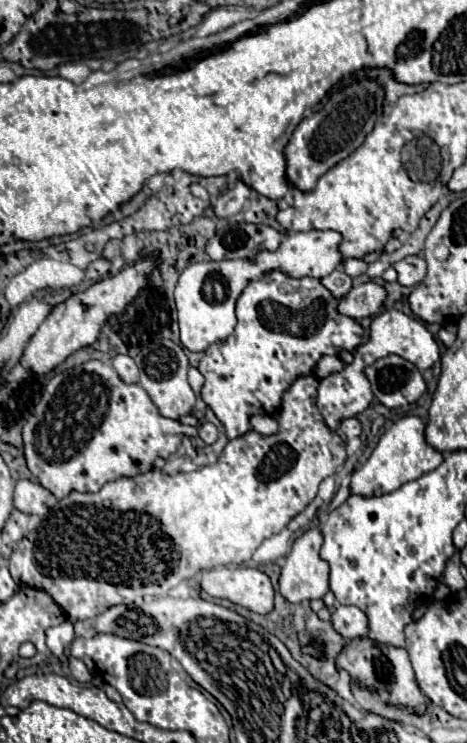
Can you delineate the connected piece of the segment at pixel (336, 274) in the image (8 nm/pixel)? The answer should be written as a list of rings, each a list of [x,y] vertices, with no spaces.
[[[342,269],[332,271],[330,275],[326,275],[326,277],[320,279],[320,281],[322,281],[322,285],[324,285],[336,299],[344,297],[344,295],[350,291],[350,287],[352,287],[352,277],[346,275]]]

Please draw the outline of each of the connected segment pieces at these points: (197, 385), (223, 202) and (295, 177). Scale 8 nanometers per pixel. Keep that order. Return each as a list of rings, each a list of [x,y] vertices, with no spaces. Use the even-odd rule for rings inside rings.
[[[190,367],[190,369],[188,369],[188,383],[190,383],[192,391],[198,395],[200,389],[202,389],[202,385],[204,385],[204,377],[202,377],[202,373],[200,373],[198,369]]]
[[[236,181],[236,187],[232,191],[226,191],[224,195],[218,197],[218,201],[214,203],[214,215],[218,219],[228,219],[236,213],[242,211],[246,199],[250,195],[250,187],[246,187],[242,181]]]
[[[364,79],[334,93],[320,111],[304,119],[292,133],[292,139],[284,149],[288,183],[300,191],[312,191],[316,181],[328,169],[332,169],[336,163],[340,163],[352,151],[356,151],[356,147],[362,145],[364,137],[372,131],[376,119],[382,115],[382,103],[382,87],[372,79]]]

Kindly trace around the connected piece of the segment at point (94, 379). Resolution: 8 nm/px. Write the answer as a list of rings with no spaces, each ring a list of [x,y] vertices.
[[[86,361],[78,367],[56,373],[48,381],[40,403],[34,407],[34,413],[28,417],[22,429],[26,465],[40,485],[46,487],[56,499],[64,499],[72,491],[94,493],[100,491],[100,487],[108,481],[146,473],[152,469],[156,457],[168,459],[182,443],[182,437],[197,435],[196,427],[162,417],[140,385],[126,385],[114,367],[102,361]]]

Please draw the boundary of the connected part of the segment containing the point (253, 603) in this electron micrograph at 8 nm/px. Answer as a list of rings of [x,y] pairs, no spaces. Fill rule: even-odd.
[[[220,567],[202,573],[202,589],[216,599],[228,599],[258,615],[274,609],[274,587],[266,573],[256,567]]]

